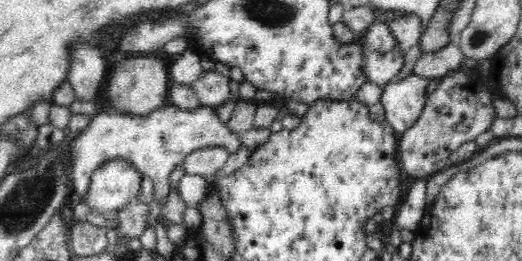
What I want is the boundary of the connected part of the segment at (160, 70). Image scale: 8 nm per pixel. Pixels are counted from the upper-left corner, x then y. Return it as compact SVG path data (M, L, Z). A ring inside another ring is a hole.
M150 54L121 60L111 71L107 95L115 112L127 112L137 116L147 116L169 103L168 88L171 84L169 65Z

